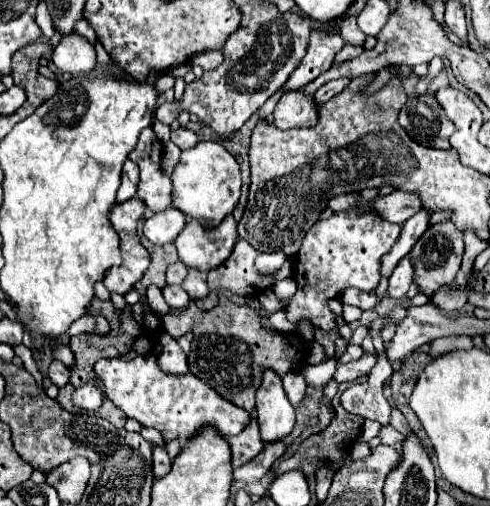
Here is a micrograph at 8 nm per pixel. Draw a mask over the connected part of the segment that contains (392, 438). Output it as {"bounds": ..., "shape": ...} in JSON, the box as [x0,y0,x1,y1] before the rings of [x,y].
{"bounds":[379,426,405,468],"shape":[[[383,426],[379,438],[381,438],[381,444],[387,444],[387,446],[399,450],[399,462],[395,464],[395,468],[397,468],[397,466],[401,464],[401,460],[403,460],[403,438],[405,438],[405,436],[399,434],[393,426]]]}

